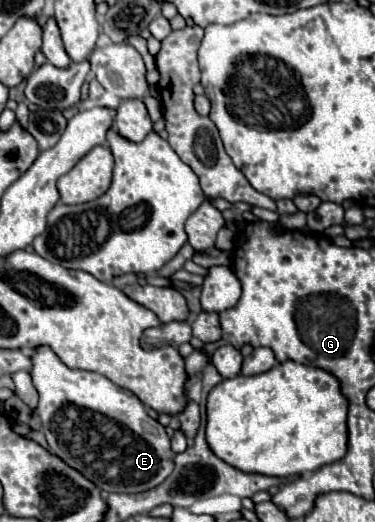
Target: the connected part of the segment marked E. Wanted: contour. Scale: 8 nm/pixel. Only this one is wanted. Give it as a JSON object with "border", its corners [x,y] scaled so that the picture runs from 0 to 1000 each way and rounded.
{"border":[[[96,663],[85,678],[85,732],[107,755],[101,797],[112,805],[112,828],[133,851],[133,866],[176,881],[192,897],[219,904],[235,920],[261,927],[272,943],[389,943],[432,927],[459,897],[464,870],[453,862],[453,839],[437,816],[421,805],[400,801],[384,785],[384,774],[347,751],[309,736],[299,736],[272,716],[240,716],[224,709],[181,705],[133,663]]]}

